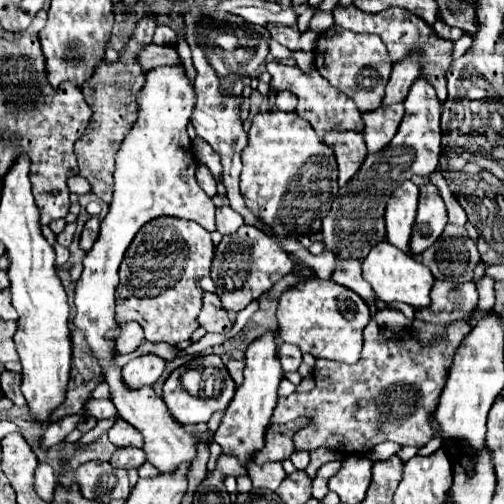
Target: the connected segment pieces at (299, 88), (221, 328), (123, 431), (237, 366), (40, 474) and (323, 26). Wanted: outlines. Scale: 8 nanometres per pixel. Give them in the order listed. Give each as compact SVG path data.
M269 62L267 72L271 74L269 86L275 92L289 90L299 98L297 114L301 118L305 118L313 126L313 130L317 132L319 138L325 138L329 132L343 132L343 130L355 130L359 134L363 132L363 120L361 120L361 112L357 110L357 106L343 92L339 92L337 88L329 86L329 82L325 82L321 78L321 74L317 72L315 64L311 66L309 72L305 72L297 64L295 66L285 66L281 62Z
M213 292L203 294L203 308L201 308L201 314L197 316L197 322L207 332L229 332L233 326L227 312L221 308L217 294Z
M113 422L107 434L115 446L143 446L143 436L133 426L127 426L127 422Z
M235 360L227 362L227 370L229 370L229 374L231 374L231 378L233 378L236 387L239 387L243 383L243 368L245 368L243 362L235 362Z
M41 462L35 470L35 492L39 494L39 498L51 502L51 494L55 492L55 482L57 482L55 470L47 462Z
M321 12L312 17L308 29L317 32L317 34L322 34L333 25L334 19L332 12Z

